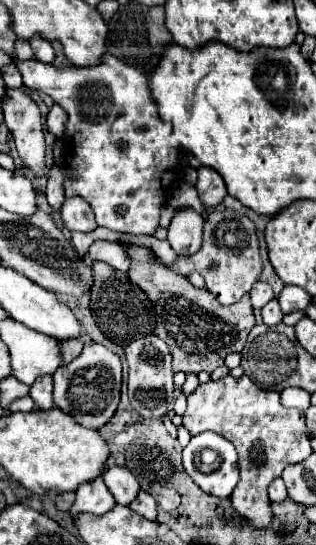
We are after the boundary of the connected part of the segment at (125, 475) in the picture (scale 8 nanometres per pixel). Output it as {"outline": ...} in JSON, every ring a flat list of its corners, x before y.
{"outline":[[112,465,112,467,106,469,106,473,104,473,102,477,104,477,106,487,108,487,110,493,114,495,116,503,120,503,120,505,130,505,130,503,136,499,138,491,140,491,140,485,138,485,136,477,134,477,126,467,116,467,116,465]]}

